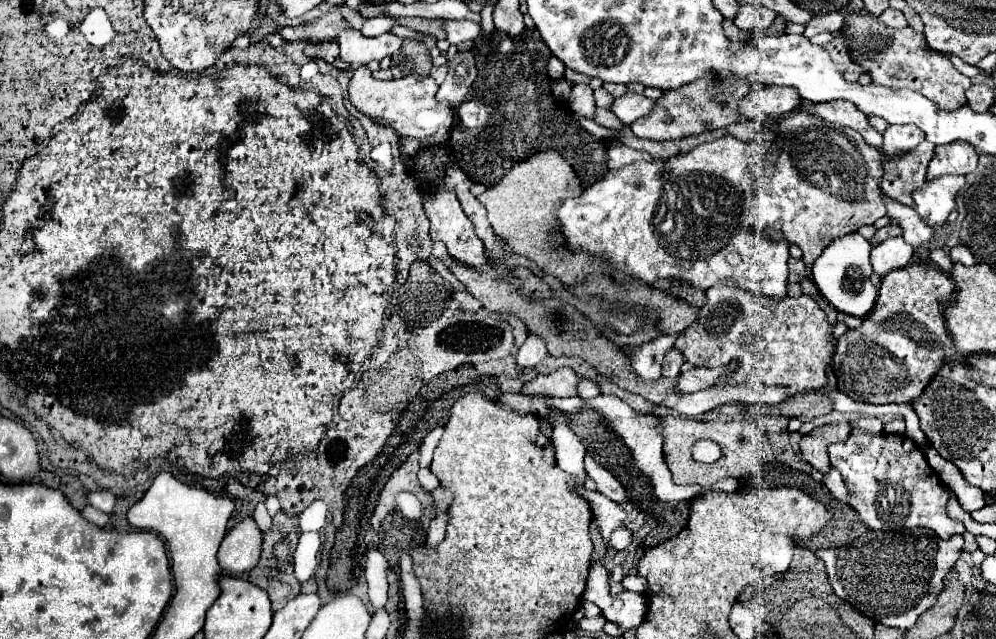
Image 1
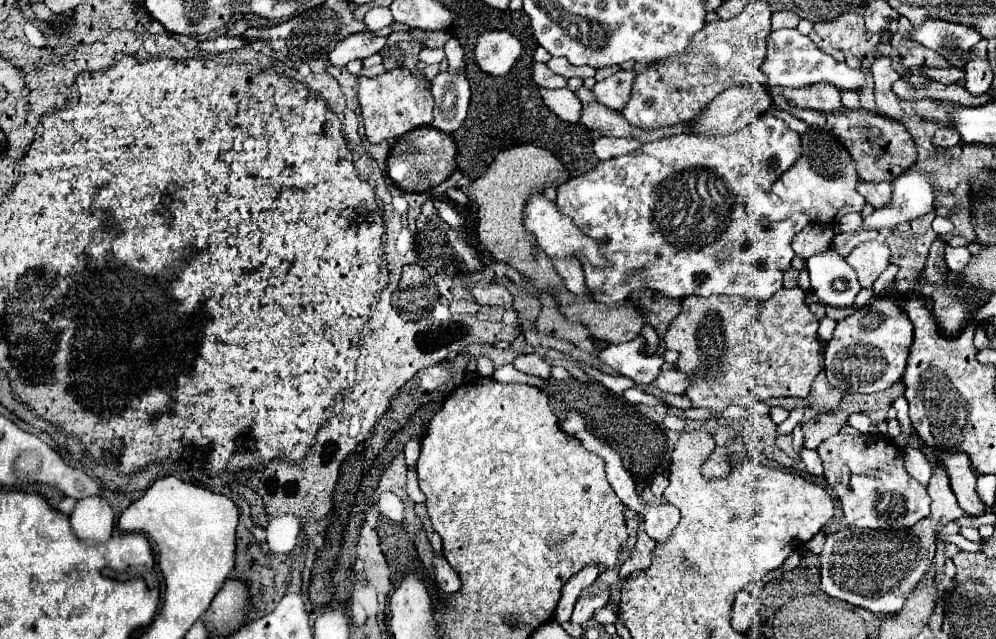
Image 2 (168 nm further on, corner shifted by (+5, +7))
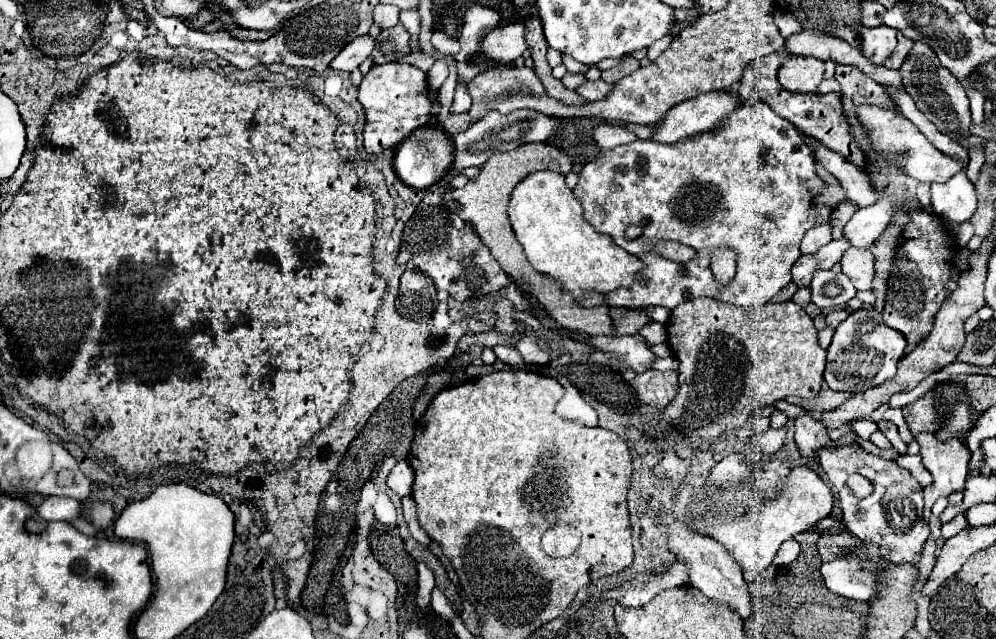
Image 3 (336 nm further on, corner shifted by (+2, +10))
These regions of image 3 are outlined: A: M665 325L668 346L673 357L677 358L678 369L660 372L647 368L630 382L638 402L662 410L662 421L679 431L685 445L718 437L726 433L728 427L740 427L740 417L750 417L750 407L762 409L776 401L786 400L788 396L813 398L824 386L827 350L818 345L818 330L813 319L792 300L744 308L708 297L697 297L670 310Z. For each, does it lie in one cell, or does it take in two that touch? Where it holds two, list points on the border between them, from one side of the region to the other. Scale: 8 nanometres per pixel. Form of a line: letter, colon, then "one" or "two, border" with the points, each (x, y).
A: two, border (677, 370), (677, 392), (662, 410)

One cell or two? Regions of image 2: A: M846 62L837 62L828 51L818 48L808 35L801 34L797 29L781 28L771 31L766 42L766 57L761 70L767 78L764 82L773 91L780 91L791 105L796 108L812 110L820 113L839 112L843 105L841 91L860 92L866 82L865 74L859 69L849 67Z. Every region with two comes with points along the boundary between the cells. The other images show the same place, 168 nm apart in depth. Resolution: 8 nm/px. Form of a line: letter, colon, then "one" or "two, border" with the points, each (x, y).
A: two, border (780, 91), (785, 87), (806, 87), (819, 81), (828, 82), (840, 91)

